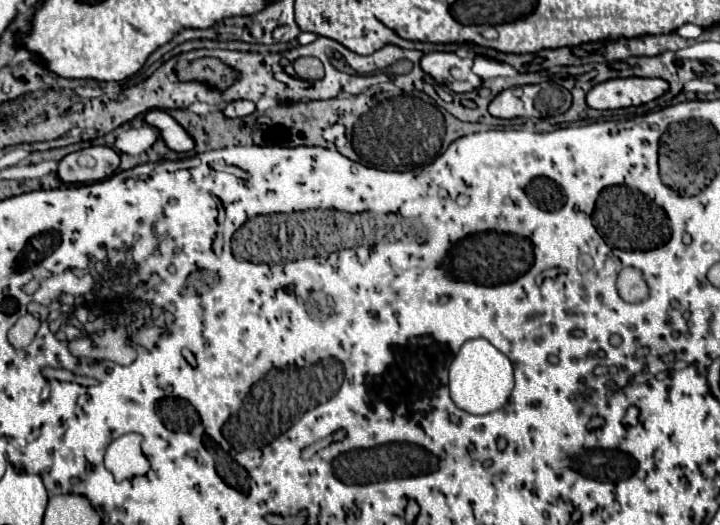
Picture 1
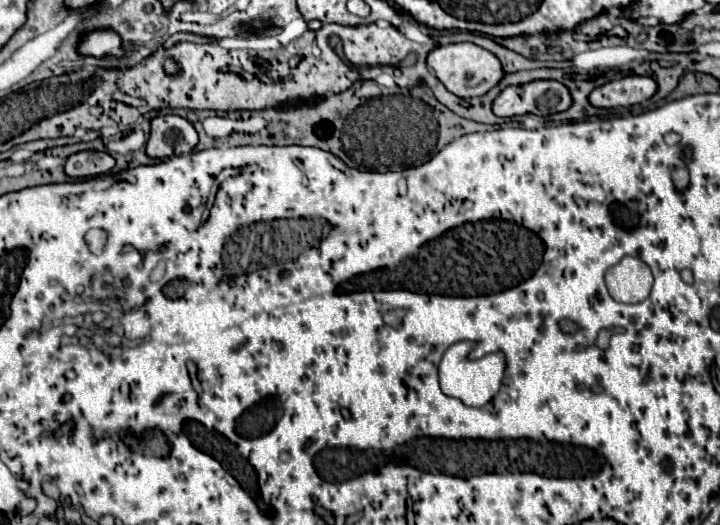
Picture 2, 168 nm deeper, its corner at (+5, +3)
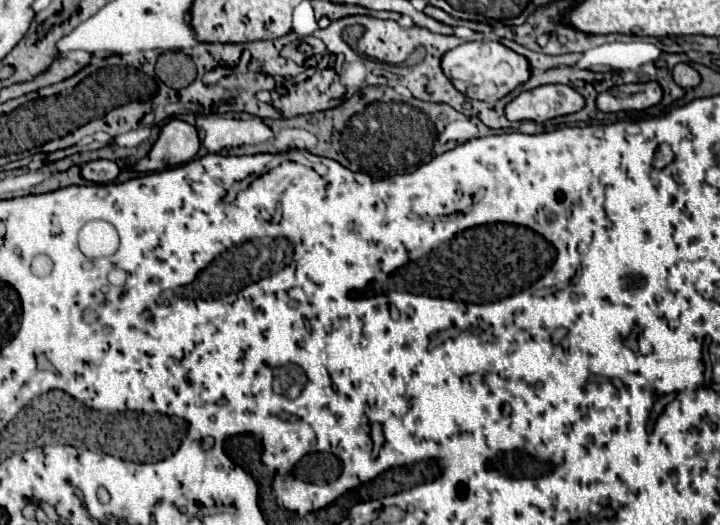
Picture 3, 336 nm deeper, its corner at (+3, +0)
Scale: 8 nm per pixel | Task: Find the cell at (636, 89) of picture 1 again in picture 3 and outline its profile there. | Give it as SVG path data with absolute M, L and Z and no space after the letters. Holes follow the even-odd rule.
M658 82L644 84L622 84L602 92L596 98L600 112L620 112L620 110L646 110L658 104L662 98L662 88Z

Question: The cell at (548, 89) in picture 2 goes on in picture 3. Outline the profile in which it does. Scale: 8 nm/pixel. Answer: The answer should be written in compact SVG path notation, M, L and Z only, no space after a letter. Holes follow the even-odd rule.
M544 84L534 90L520 92L510 104L506 104L504 114L508 120L534 120L544 122L556 116L574 114L584 108L582 96L570 86Z

